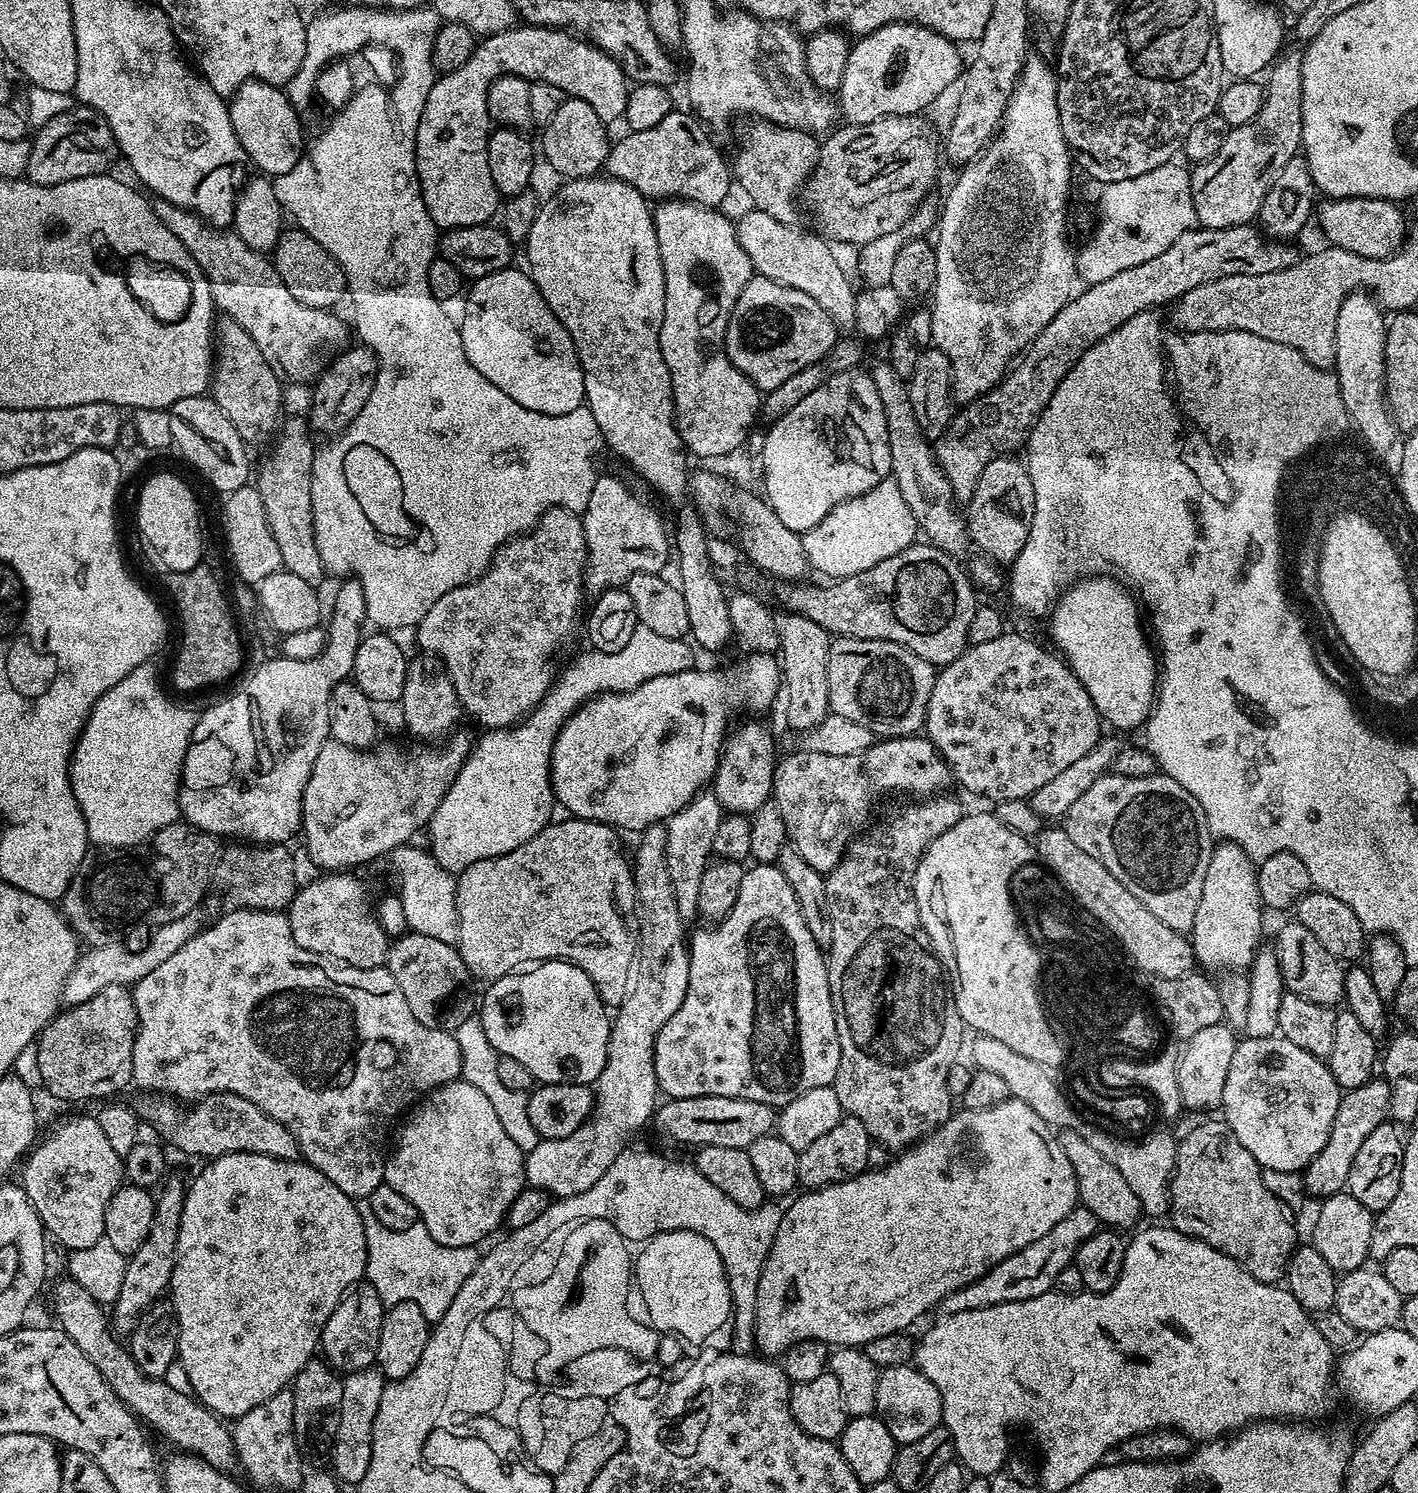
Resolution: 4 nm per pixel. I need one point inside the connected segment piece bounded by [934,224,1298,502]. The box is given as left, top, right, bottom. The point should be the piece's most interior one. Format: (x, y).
(1000, 422)

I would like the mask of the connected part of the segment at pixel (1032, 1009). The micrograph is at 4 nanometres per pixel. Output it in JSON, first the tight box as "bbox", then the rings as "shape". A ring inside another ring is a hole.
{"bbox":[912,818,1060,1070],"shape":[[[961,818],[957,824],[950,826],[950,830],[946,830],[946,834],[934,838],[934,842],[928,844],[924,855],[920,857],[916,873],[912,876],[912,893],[918,906],[920,925],[926,930],[932,945],[948,944],[948,952],[952,955],[950,991],[952,1001],[956,1004],[956,1009],[964,1025],[971,1031],[973,1028],[973,1033],[998,1038],[998,1042],[1010,1046],[1010,1050],[1014,1050],[1014,1054],[1022,1054],[1022,1058],[1030,1058],[1030,1062],[1038,1062],[1044,1065],[1045,1069],[1055,1070],[1056,1060],[1060,1060],[1060,1047],[1056,1045],[1056,1040],[1052,1040],[1052,1032],[1048,1032],[1048,1024],[1044,1024],[1044,1016],[1040,1016],[1040,1004],[1036,1004],[1036,984],[1040,981],[1036,972],[1036,952],[1032,952],[1032,948],[1028,948],[1028,940],[1024,940],[1024,936],[1020,936],[1020,932],[1016,932],[1016,920],[1012,920],[1012,908],[1008,908],[1008,900],[1012,897],[1010,886],[1014,882],[1014,877],[1017,872],[1028,866],[1031,860],[1034,860],[1034,844],[1029,837],[1007,828],[1002,821],[995,818],[989,818],[989,820]]]}

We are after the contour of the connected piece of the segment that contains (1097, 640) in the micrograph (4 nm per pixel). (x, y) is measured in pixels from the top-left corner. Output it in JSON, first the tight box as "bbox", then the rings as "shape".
{"bbox":[1051,574,1158,729],"shape":[[[1092,574],[1077,580],[1073,588],[1063,589],[1051,609],[1052,640],[1093,700],[1097,714],[1116,728],[1139,729],[1151,716],[1158,691],[1158,656],[1142,619],[1141,605],[1111,575]]]}

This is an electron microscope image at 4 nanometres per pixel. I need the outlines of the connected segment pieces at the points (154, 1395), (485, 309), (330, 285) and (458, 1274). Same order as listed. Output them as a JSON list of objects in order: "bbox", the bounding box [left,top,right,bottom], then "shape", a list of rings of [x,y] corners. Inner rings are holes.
[{"bbox":[52,1278,237,1474],"shape":[[[64,1278],[56,1288],[52,1304],[56,1307],[55,1323],[58,1327],[72,1339],[78,1350],[82,1350],[82,1354],[86,1354],[86,1358],[90,1358],[90,1362],[94,1362],[102,1378],[106,1378],[110,1390],[114,1390],[120,1401],[153,1433],[156,1431],[162,1439],[169,1440],[176,1447],[173,1449],[181,1453],[200,1456],[219,1472],[228,1474],[233,1471],[232,1467],[237,1467],[231,1427],[205,1404],[201,1404],[195,1395],[182,1394],[168,1386],[165,1379],[152,1380],[144,1376],[127,1347],[115,1340],[117,1337],[114,1335],[109,1313],[97,1300],[90,1298],[88,1291],[78,1286],[76,1280]]]},{"bbox":[458,266,585,414],"shape":[[[509,266],[494,274],[486,274],[471,281],[467,296],[464,317],[458,320],[462,346],[466,350],[466,358],[470,358],[470,366],[474,366],[486,382],[494,382],[498,390],[510,394],[513,404],[526,406],[526,410],[538,410],[538,414],[570,414],[570,410],[582,407],[585,403],[584,375],[574,342],[550,306],[546,306],[527,271],[520,269],[519,272],[516,266]]]},{"bbox":[274,226,346,310],"shape":[[[292,226],[280,233],[274,249],[274,263],[282,282],[286,282],[286,290],[290,290],[298,302],[311,308],[332,310],[340,299],[345,299],[346,281],[342,266],[301,228]]]},{"bbox":[356,1202,481,1322],"shape":[[[367,1202],[357,1203],[356,1209],[366,1234],[364,1275],[367,1283],[378,1290],[378,1296],[386,1306],[414,1302],[429,1322],[440,1320],[442,1314],[450,1310],[450,1302],[458,1298],[462,1282],[474,1274],[481,1253],[475,1247],[442,1246],[442,1242],[434,1242],[434,1238],[430,1238],[430,1230],[419,1222],[410,1226],[410,1230],[390,1230],[374,1218],[374,1210],[370,1210]]]}]

